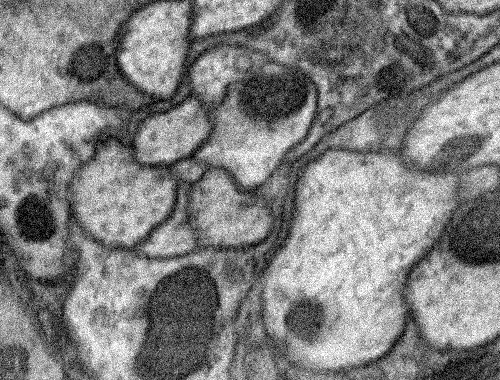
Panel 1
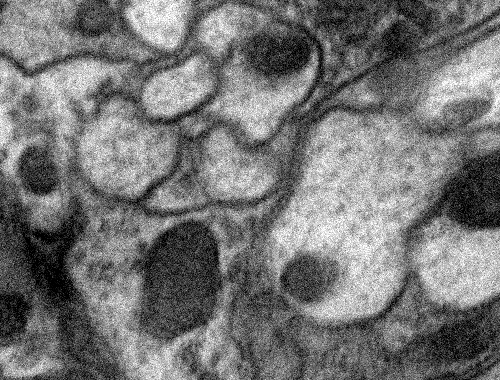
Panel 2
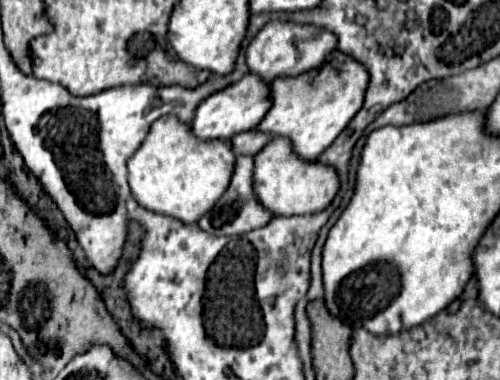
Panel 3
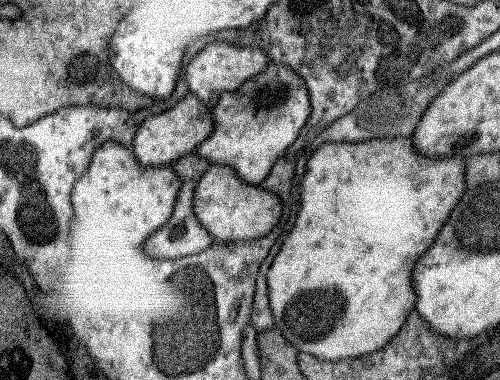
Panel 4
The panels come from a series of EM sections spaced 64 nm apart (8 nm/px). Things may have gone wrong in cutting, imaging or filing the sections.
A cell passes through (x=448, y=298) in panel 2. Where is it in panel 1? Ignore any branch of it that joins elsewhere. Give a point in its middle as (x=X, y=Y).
(x=495, y=264)

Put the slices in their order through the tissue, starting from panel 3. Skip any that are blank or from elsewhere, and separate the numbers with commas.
3, 4, 2, 1

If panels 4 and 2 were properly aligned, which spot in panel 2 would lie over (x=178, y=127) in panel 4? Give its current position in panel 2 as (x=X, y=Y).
(x=189, y=82)

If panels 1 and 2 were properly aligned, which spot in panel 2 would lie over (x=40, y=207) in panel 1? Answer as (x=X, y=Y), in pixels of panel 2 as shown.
(x=40, y=160)

